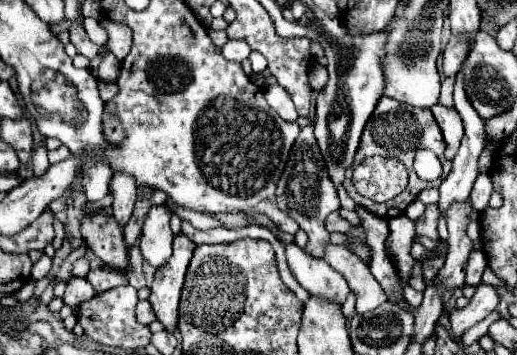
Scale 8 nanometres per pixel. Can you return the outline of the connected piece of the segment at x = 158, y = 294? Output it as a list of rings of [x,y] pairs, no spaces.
[[[183,234],[173,240],[171,258],[157,268],[155,280],[151,284],[151,306],[157,314],[157,320],[165,324],[167,332],[175,332],[177,328],[177,310],[179,310],[179,294],[185,278],[185,270],[193,256],[195,244]]]

